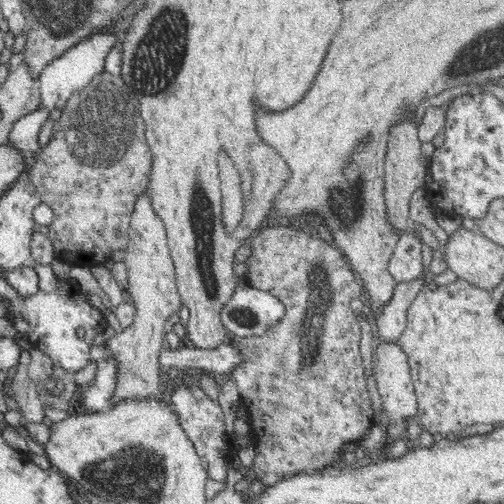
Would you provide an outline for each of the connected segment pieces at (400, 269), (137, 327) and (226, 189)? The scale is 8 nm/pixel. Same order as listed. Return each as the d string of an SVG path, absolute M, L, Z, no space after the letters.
M408 232L400 236L398 246L388 262L388 271L396 282L408 282L420 277L423 273L421 252L422 239Z
M149 188L137 196L129 224L128 240L125 256L128 286L124 293L127 300L134 305L134 320L128 328L124 328L121 333L104 342L104 347L114 353L114 359L119 365L111 408L120 400L144 400L160 393L159 354L166 345L164 328L170 320L170 314L182 312L166 230L162 219L152 209Z
M220 152L218 166L220 166L220 180L222 180L222 196L224 196L223 225L228 232L234 232L234 228L240 224L244 214L244 198L240 188L242 180L234 168L234 162L228 158L226 152Z

